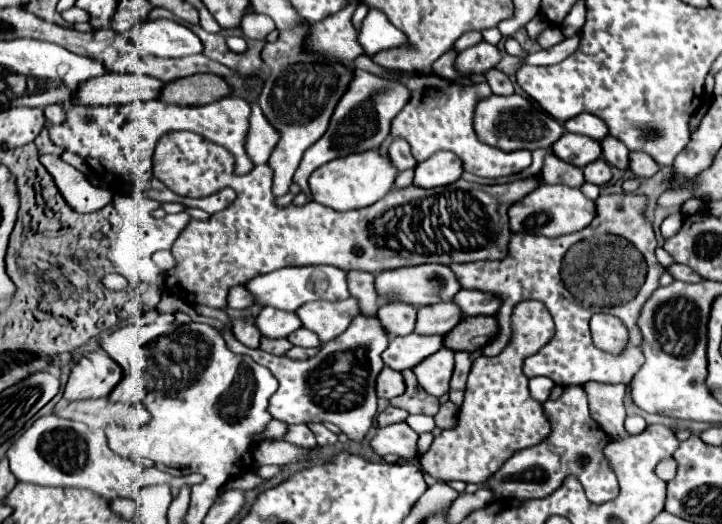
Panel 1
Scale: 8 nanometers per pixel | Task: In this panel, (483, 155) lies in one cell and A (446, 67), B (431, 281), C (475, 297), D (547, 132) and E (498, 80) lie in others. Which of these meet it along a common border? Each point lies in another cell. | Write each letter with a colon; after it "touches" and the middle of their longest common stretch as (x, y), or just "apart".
A: touches (444, 78)
B: apart
C: apart
D: touches (488, 143)
E: touches (489, 87)

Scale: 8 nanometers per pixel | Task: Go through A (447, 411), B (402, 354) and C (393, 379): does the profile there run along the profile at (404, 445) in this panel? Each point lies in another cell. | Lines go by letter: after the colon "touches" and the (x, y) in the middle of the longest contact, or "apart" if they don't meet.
A: apart
B: apart
C: apart

